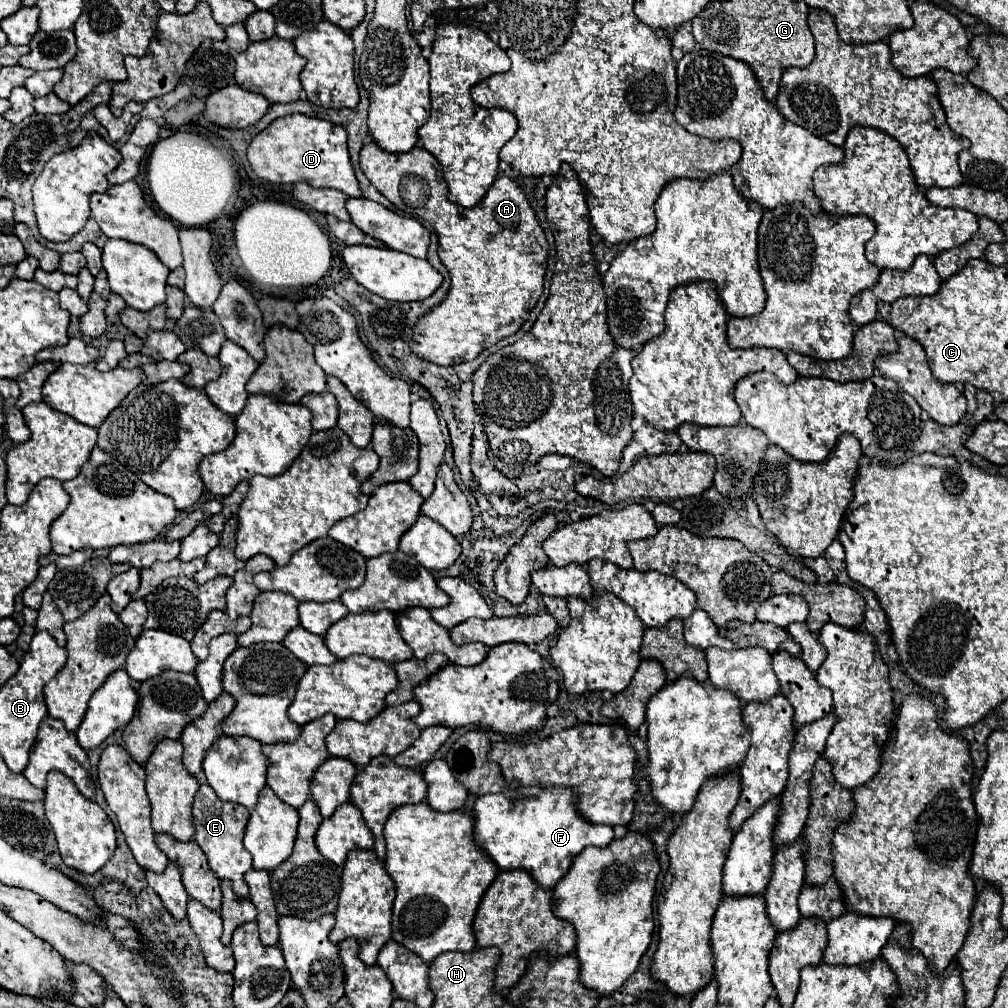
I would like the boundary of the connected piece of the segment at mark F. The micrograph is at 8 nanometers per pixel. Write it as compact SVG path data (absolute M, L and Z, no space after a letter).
M521 786L509 792L485 794L475 802L475 842L485 848L493 862L501 870L527 870L535 882L543 888L553 888L569 870L575 856L587 846L607 846L613 840L611 826L599 826L587 822L577 808L577 794L567 788L547 788L547 786Z

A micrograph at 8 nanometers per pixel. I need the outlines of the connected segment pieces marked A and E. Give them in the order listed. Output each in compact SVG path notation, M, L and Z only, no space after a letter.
M369 142L369 144L365 144L363 148L361 148L361 156L359 156L359 166L361 166L361 170L363 170L363 174L369 178L369 182L397 208L397 210L401 210L405 216L413 216L413 218L421 218L421 220L427 220L427 222L431 222L433 224L433 228L435 228L435 232L437 232L437 236L439 236L439 258L441 258L441 262L447 266L447 270L449 270L449 274L451 274L451 288L449 288L449 292L447 292L447 298L437 306L437 308L433 308L431 310L431 314L425 314L417 324L415 324L415 328L413 328L413 338L411 338L411 350L419 356L419 358L423 358L423 360L429 360L429 362L433 362L433 364L439 364L439 366L453 366L453 364L459 364L459 362L469 362L469 360L473 360L473 358L477 358L485 348L489 348L489 346L493 346L493 344L497 344L501 338L505 338L505 336L511 336L511 334L515 334L519 328L521 328L521 324L527 320L527 316L529 316L529 312L533 310L533 306L537 304L537 300L539 300L539 296L543 294L543 280L545 280L545 270L547 270L547 254L549 254L549 244L547 244L547 238L545 238L545 232L543 232L543 228L539 226L539 222L537 222L537 216L535 216L535 212L533 212L533 208L531 208L531 204L529 204L529 200L527 200L527 196L523 194L523 190L511 180L511 178L507 178L507 176L501 176L501 178L497 178L495 182L493 182L493 186L489 188L489 192L481 198L481 202L479 204L475 204L473 208L463 208L463 206L459 206L459 204L455 204L455 202L451 202L449 200L449 196L447 196L447 186L445 186L445 178L443 178L443 170L441 170L441 164L437 162L437 158L431 154L431 152L427 152L425 148L421 148L421 146L415 146L411 152L403 152L403 154L391 154L391 152L385 152L383 148L379 148L377 146L377 142Z
M201 784L199 792L195 794L193 802L193 822L195 822L195 842L201 846L201 850L207 856L209 868L221 878L231 880L233 890L241 898L249 898L249 886L245 884L243 876L247 870L251 870L251 856L243 846L243 832L249 820L249 810L245 806L235 802L223 802L217 798L213 788L209 784Z

